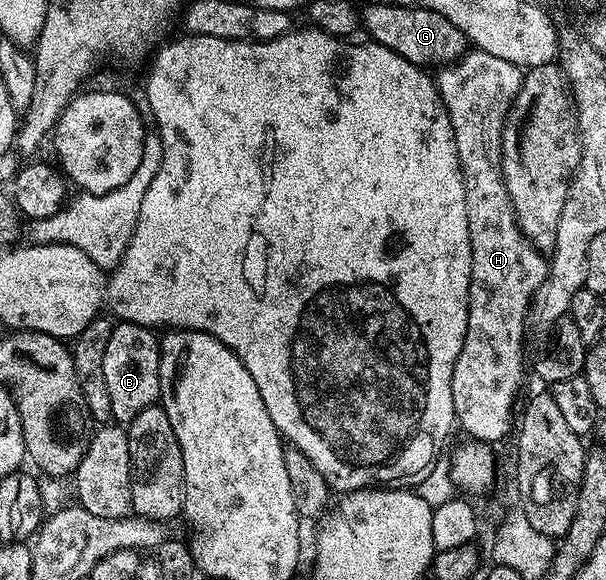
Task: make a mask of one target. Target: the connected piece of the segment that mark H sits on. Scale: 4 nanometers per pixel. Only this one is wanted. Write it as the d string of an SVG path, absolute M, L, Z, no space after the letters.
M480 50L466 51L460 60L438 72L437 93L451 118L463 174L471 246L467 334L451 378L453 414L468 439L496 445L515 428L513 403L525 372L527 376L525 320L527 324L533 296L549 274L548 259L519 230L498 164L505 119L519 92L523 72L516 64Z

